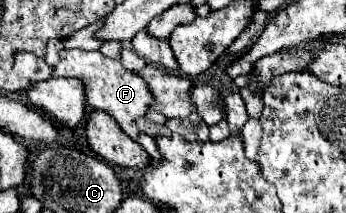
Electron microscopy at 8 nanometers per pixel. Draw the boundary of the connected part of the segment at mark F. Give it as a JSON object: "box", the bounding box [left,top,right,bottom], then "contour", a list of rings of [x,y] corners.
{"box":[53,50,155,140],"contour":[[[63,50],[61,52],[61,62],[55,66],[53,76],[83,78],[85,84],[87,84],[85,94],[87,94],[89,106],[95,108],[95,110],[103,110],[103,112],[111,114],[127,136],[131,136],[133,140],[139,138],[139,130],[137,130],[135,120],[143,118],[147,114],[147,110],[153,106],[155,98],[153,98],[147,82],[141,76],[125,70],[119,60],[111,60],[111,58],[103,56],[99,50],[93,50],[93,52]]]}

